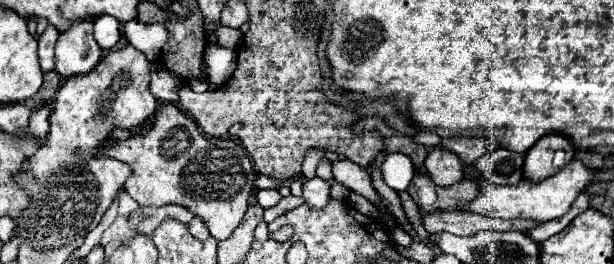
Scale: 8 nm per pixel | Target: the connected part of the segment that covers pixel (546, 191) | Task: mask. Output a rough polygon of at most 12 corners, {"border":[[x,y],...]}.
{"border":[[572,159],[542,183],[486,185],[462,209],[494,219],[562,217],[592,183]]}

